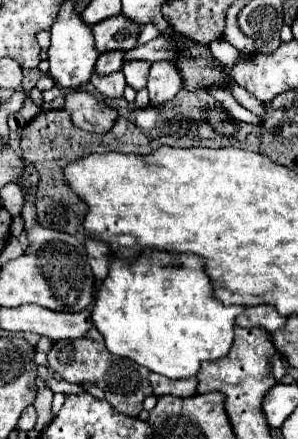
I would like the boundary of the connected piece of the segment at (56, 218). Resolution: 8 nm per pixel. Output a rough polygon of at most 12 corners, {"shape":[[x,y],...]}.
{"shape":[[41,111],[21,133],[23,161],[39,173],[37,223],[85,235],[87,203],[65,167],[91,153],[153,153],[119,117],[109,133]]}

